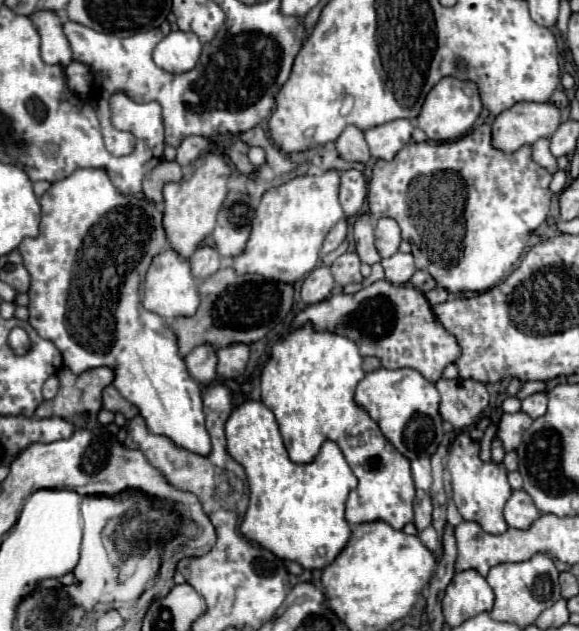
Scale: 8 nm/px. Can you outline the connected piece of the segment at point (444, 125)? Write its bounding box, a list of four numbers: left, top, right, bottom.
[417,78,481,142]

